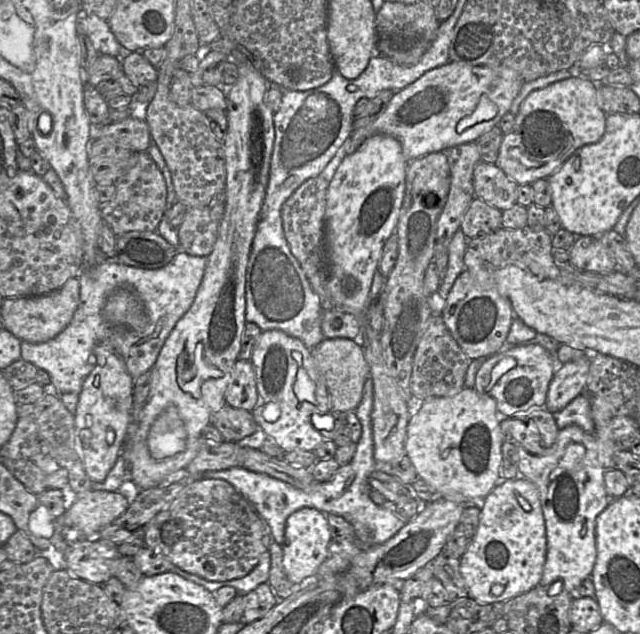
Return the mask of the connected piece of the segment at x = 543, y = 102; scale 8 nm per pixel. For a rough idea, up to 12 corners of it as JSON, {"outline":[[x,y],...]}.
{"outline":[[578,75],[531,92],[496,165],[518,185],[597,143],[607,115]]}

